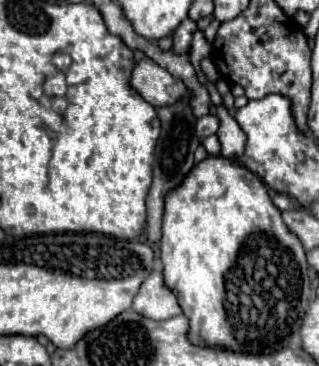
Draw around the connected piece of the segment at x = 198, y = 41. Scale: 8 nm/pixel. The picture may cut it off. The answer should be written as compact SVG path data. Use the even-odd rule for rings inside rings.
M197 30L193 34L192 46L190 51L190 61L195 68L198 80L206 87L207 79L202 73L200 68L200 63L203 58L209 57L211 55L212 46L206 41L204 32Z

